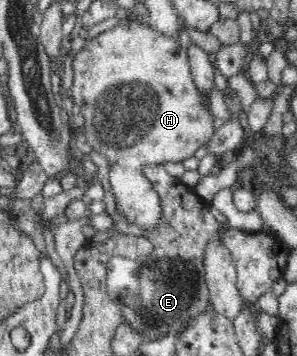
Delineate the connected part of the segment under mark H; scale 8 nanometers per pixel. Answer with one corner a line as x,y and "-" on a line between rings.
121,20
117,25
109,30
99,30
99,34
95,34
94,38
86,38
84,46
79,46
79,50
75,50
75,54
71,54
71,82
70,97
75,105
79,106
79,110
84,116
84,127
80,133
84,134
88,144
101,155
109,157
110,164
110,184
112,192
116,199
116,206
120,210
122,216
126,216
131,223
143,226
146,230
155,230
155,226
159,226
159,222
163,221
163,211
161,211
161,199
155,194
152,186
141,177
143,167
151,163
164,164
166,162
183,162
185,158
191,158
201,148
203,144
213,136
213,118
207,105
203,103
203,96
199,93
199,88
195,85
194,78
191,74
190,63
188,62
188,54
186,48
179,48
178,39
164,35
161,31
156,31
147,23
138,23
137,21

